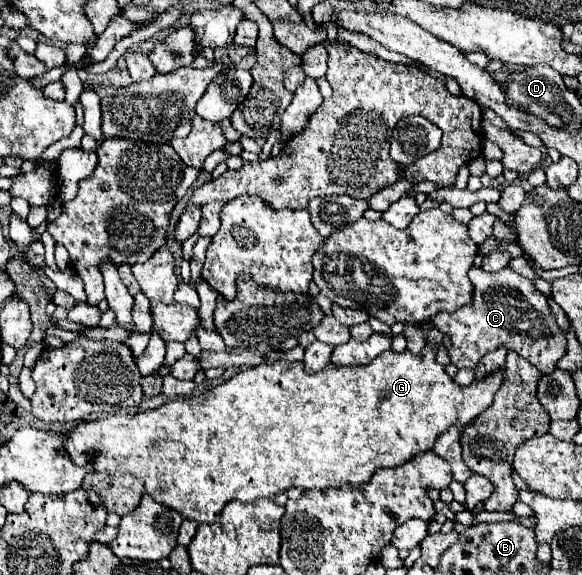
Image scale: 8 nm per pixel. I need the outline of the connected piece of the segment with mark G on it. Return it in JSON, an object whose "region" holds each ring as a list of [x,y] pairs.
{"region":[[[429,342],[423,346],[421,352],[413,354],[411,350],[405,352],[385,352],[381,354],[381,358],[375,358],[369,366],[333,366],[329,364],[325,370],[321,372],[313,372],[309,374],[303,366],[303,362],[287,362],[287,360],[277,360],[273,364],[261,364],[257,368],[249,368],[243,370],[239,374],[235,374],[231,380],[223,382],[221,386],[213,388],[213,390],[205,390],[201,396],[191,396],[191,398],[183,398],[183,400],[169,400],[165,404],[161,404],[155,410],[147,410],[147,412],[137,412],[137,414],[127,414],[127,416],[111,416],[105,420],[93,420],[93,422],[83,422],[79,424],[75,430],[71,430],[67,434],[69,442],[65,444],[65,450],[69,450],[69,456],[73,458],[73,462],[77,464],[85,464],[85,454],[87,452],[95,452],[93,458],[93,472],[89,472],[85,476],[83,488],[89,494],[89,502],[93,506],[105,506],[109,512],[115,512],[119,516],[125,516],[129,512],[133,512],[141,500],[141,496],[145,492],[149,492],[157,502],[177,510],[181,516],[195,520],[195,522],[217,522],[219,514],[223,510],[223,506],[229,500],[241,500],[241,502],[253,502],[257,498],[273,498],[275,494],[299,486],[305,490],[313,490],[313,488],[339,488],[343,484],[353,484],[353,486],[361,486],[365,482],[369,482],[369,478],[373,476],[373,472],[377,468],[383,466],[401,466],[405,460],[413,458],[413,454],[421,454],[425,450],[433,448],[433,442],[439,434],[447,432],[451,426],[465,426],[469,424],[475,416],[479,416],[483,410],[487,410],[493,404],[493,398],[505,378],[503,370],[493,370],[493,374],[487,374],[483,380],[473,380],[469,386],[459,386],[447,372],[445,368],[437,362],[437,346],[429,346]]]}

